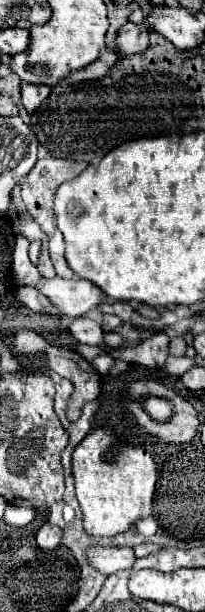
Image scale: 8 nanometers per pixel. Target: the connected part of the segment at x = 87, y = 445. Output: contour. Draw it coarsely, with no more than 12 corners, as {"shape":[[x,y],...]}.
{"shape":[[91,429],[71,465],[85,531],[111,537],[151,515],[145,447]]}

